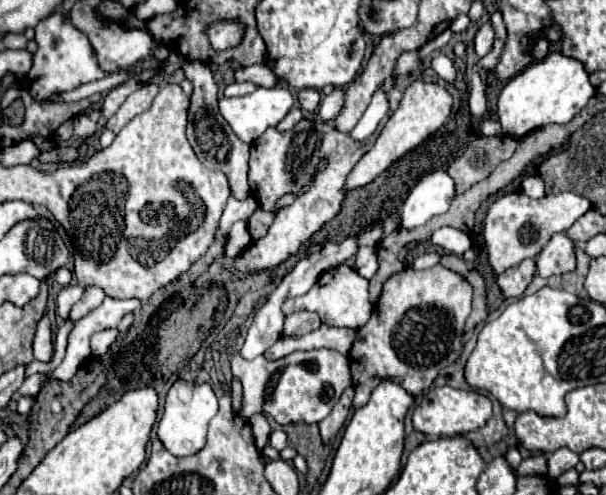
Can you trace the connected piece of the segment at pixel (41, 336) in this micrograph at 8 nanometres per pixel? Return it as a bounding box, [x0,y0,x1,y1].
[33,315,53,363]

